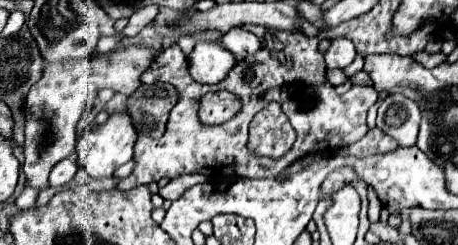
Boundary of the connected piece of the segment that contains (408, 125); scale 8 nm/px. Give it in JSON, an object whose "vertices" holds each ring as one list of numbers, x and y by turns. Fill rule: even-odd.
{"vertices":[[401,95,385,97,377,111,377,127,385,135,395,139,399,147,415,145,419,121,421,121,419,107]]}

